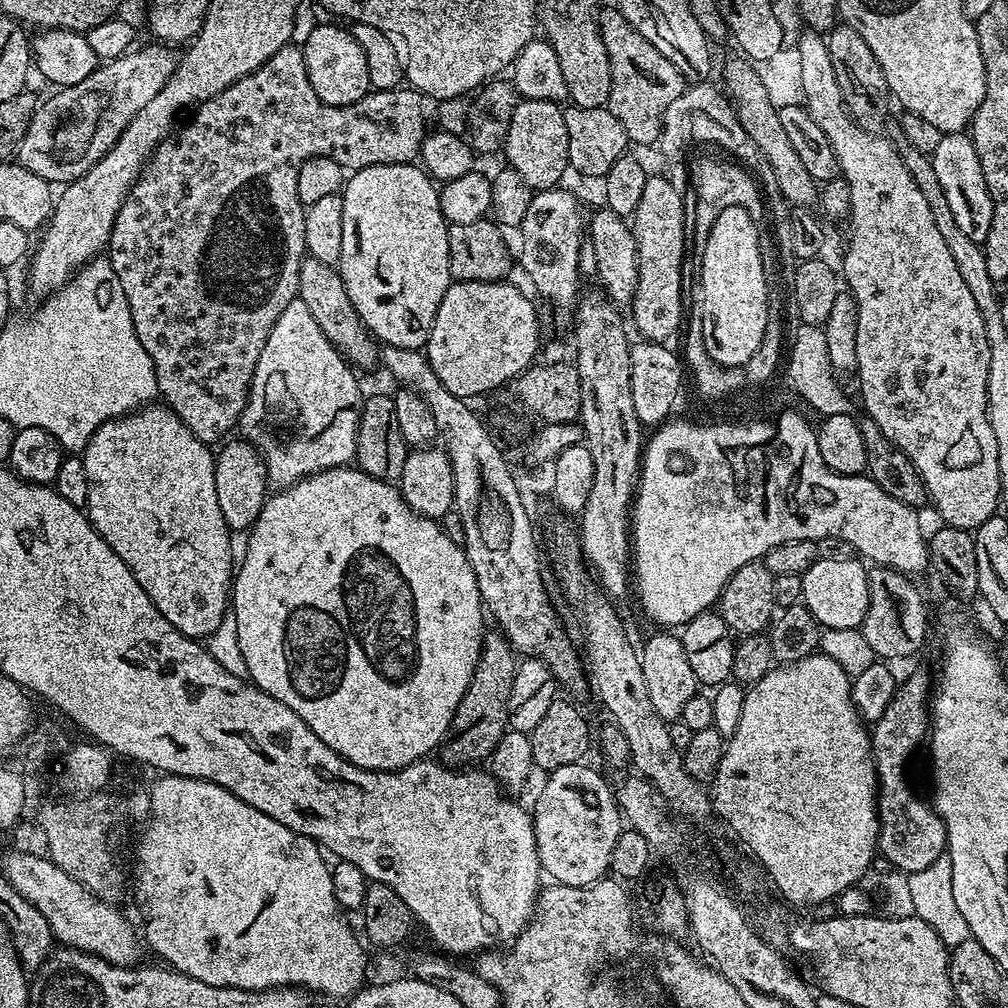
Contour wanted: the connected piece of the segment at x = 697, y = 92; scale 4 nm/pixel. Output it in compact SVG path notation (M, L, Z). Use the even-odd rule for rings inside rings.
M708 80L689 85L683 95L670 102L666 108L658 149L660 148L663 156L671 162L668 177L674 185L683 185L683 180L685 183L686 170L685 168L683 170L680 164L688 150L696 144L718 146L734 155L731 157L748 166L761 163L762 158L758 150L753 146L752 140L748 139L748 135L736 117L731 99L724 95L718 86L717 88Z

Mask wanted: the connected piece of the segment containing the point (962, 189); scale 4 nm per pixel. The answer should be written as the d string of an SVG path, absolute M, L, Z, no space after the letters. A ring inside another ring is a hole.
M945 132L930 157L934 172L945 191L947 205L954 214L959 229L976 244L983 245L992 225L992 195L982 174L982 162L978 162L976 147L971 135L964 132Z

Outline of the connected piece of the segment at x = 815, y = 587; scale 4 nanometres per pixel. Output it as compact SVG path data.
M817 558L814 566L810 566L810 570L800 577L802 603L810 610L810 614L814 614L821 629L846 630L859 628L864 623L868 609L868 568L859 559L856 560Z

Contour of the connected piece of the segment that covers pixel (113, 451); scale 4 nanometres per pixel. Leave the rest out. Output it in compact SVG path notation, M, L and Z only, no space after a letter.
M152 402L147 406L141 406L135 412L128 413L127 416L118 416L107 420L89 438L85 446L82 459L86 466L86 478L90 486L88 503L86 505L86 515L90 523L96 527L97 534L126 562L130 574L138 578L138 586L146 590L150 602L154 602L156 609L170 622L170 626L177 628L183 636L193 638L207 638L218 630L218 626L224 620L224 615L230 610L230 593L234 579L234 563L232 564L232 540L230 530L226 526L226 518L222 518L222 509L218 507L218 494L214 490L214 466L216 458L213 449L209 445L203 444L199 438L174 414L171 408L160 402Z

